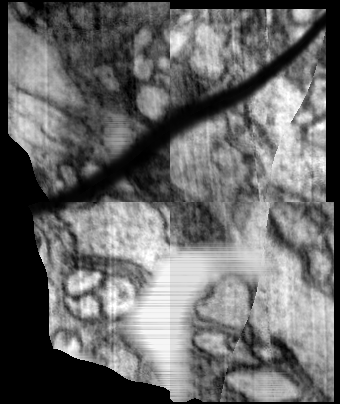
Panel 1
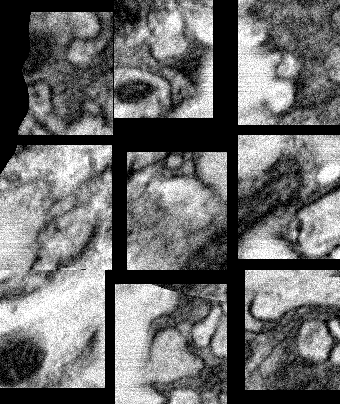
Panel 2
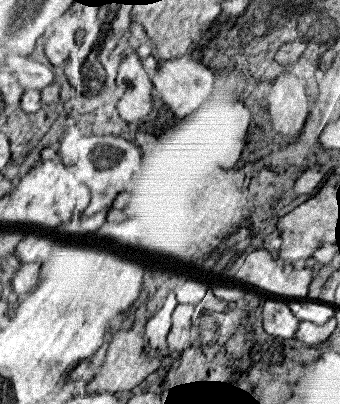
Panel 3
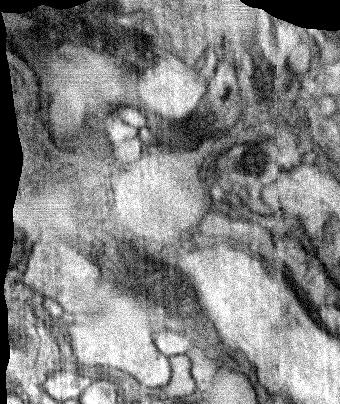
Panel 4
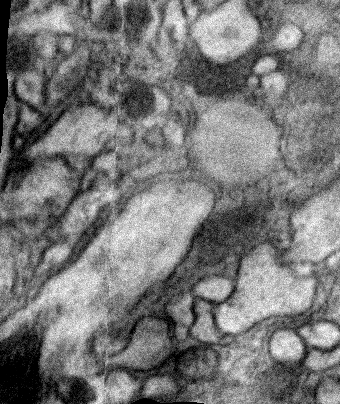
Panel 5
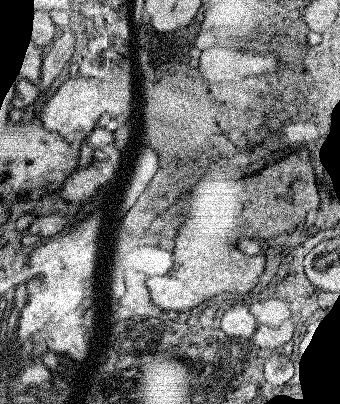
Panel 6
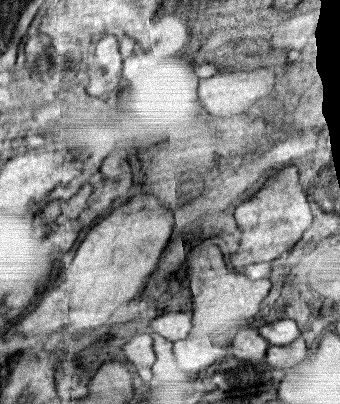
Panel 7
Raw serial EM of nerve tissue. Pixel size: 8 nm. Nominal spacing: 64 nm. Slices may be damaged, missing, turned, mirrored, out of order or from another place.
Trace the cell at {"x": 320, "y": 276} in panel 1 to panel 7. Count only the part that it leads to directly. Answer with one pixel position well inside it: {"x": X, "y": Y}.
{"x": 25, "y": 289}

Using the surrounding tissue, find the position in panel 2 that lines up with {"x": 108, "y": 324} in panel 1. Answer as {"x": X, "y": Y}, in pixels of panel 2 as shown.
{"x": 321, "y": 372}

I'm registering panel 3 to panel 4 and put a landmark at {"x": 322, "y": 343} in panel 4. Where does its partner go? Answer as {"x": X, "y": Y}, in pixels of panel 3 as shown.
{"x": 38, "y": 299}

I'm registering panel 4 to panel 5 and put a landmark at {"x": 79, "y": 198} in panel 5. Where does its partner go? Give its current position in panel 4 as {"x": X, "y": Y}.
{"x": 311, "y": 257}

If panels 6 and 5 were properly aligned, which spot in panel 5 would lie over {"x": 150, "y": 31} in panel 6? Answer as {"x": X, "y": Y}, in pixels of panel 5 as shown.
{"x": 194, "y": 57}

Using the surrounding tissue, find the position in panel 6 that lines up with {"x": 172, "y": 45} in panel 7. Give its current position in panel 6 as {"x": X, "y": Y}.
{"x": 184, "y": 10}

